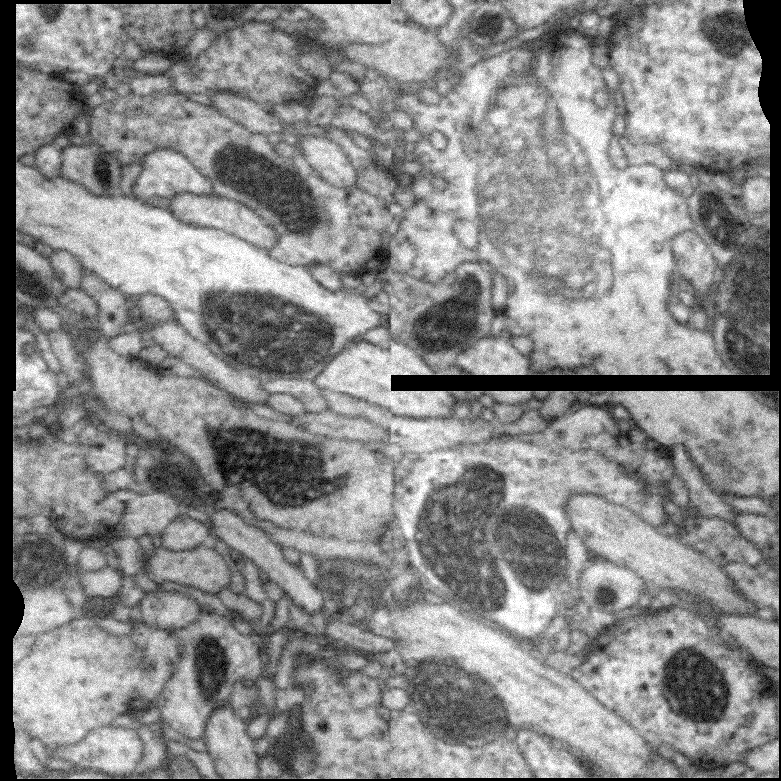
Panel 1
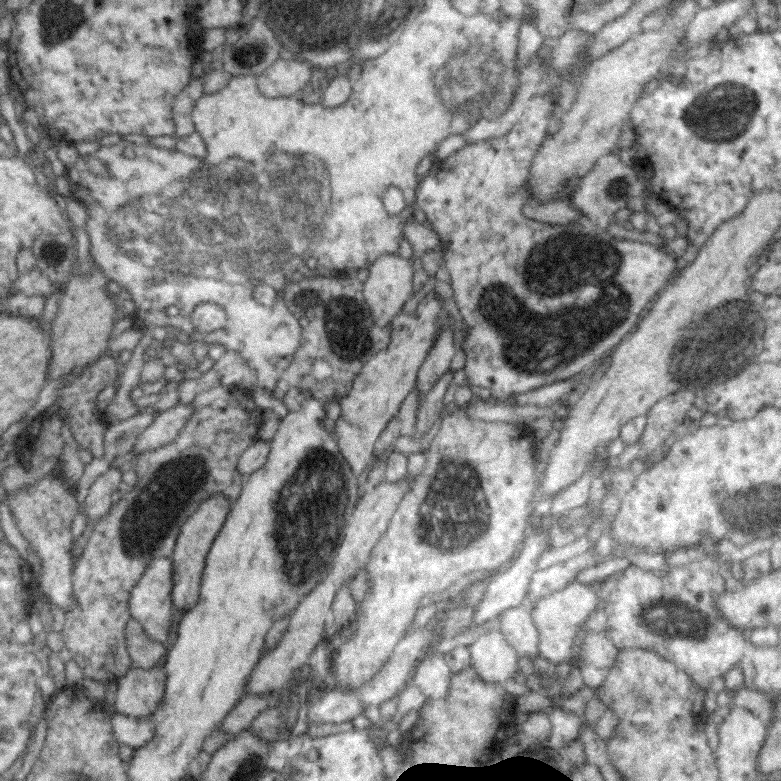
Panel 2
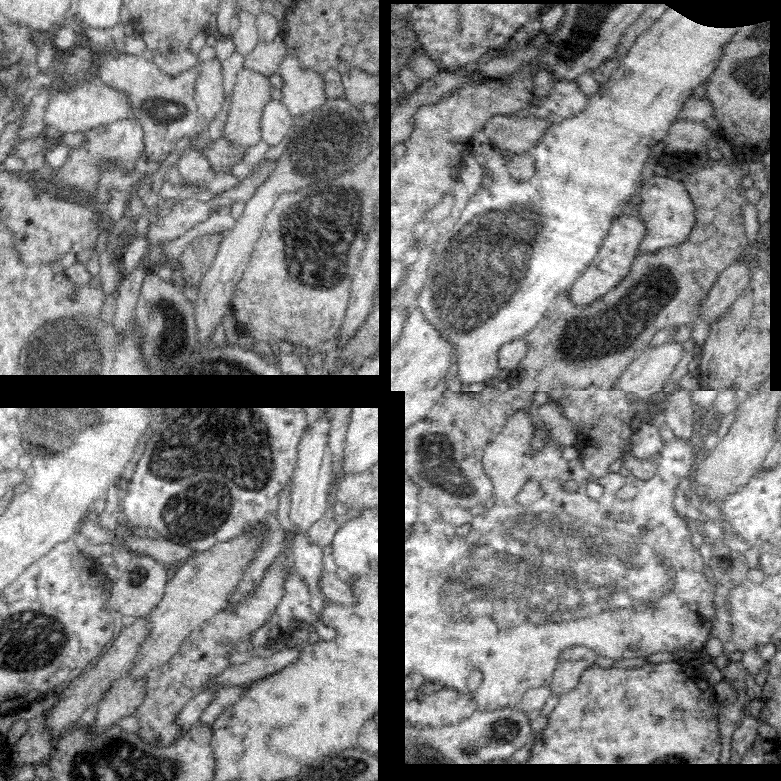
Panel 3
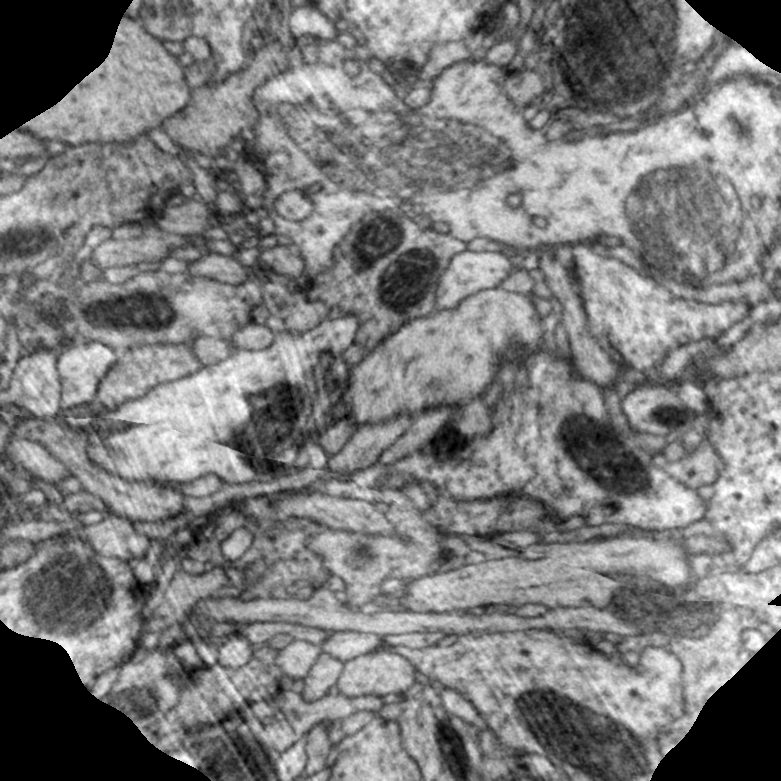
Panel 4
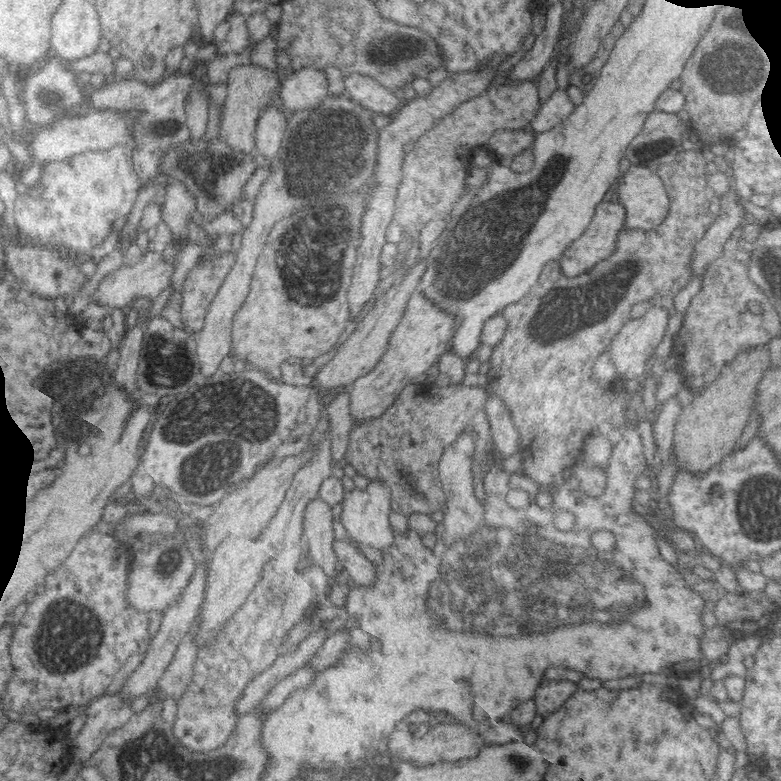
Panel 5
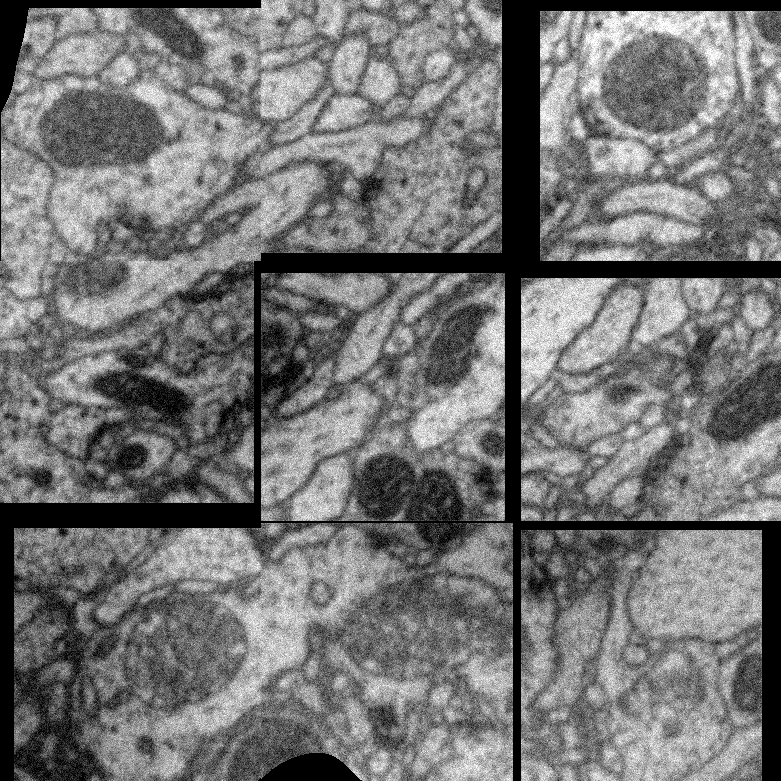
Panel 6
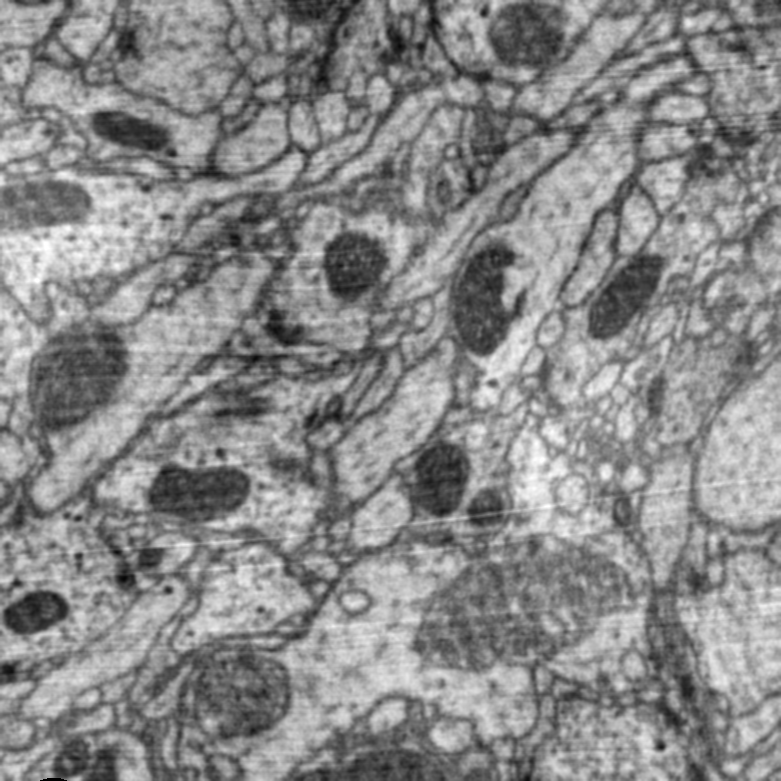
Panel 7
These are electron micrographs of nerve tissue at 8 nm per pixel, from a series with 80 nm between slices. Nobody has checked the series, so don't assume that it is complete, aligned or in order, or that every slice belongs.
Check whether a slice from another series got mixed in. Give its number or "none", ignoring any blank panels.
none

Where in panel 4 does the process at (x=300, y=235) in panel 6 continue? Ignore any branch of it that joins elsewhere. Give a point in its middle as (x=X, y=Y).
(x=361, y=560)

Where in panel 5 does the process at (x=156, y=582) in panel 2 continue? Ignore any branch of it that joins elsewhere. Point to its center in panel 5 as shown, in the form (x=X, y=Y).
(x=643, y=194)

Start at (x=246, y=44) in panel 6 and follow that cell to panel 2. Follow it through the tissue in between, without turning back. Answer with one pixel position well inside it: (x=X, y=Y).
(x=675, y=614)

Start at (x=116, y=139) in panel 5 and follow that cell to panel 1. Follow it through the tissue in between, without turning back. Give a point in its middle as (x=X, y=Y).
(x=228, y=741)

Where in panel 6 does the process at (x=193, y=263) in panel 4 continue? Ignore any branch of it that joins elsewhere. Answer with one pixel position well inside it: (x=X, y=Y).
(x=497, y=450)

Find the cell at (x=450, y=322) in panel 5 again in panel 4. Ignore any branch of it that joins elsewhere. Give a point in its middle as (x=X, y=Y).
(x=410, y=361)

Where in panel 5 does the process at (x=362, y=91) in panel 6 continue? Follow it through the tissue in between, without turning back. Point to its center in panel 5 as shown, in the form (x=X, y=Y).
(x=306, y=88)

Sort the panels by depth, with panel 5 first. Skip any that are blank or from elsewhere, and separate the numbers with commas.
5, 3, 1, 2, 7, 4, 6

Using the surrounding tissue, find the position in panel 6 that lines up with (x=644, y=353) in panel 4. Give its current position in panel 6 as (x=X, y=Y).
(x=163, y=498)

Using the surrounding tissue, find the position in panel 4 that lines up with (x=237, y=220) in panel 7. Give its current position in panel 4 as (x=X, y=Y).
(x=424, y=625)

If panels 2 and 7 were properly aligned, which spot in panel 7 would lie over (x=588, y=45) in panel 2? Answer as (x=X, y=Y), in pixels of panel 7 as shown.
(x=145, y=678)

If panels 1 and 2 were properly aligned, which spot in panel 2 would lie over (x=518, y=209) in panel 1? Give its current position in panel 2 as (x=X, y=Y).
(x=240, y=243)

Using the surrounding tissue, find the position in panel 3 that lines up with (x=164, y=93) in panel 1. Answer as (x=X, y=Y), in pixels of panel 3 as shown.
(x=743, y=231)

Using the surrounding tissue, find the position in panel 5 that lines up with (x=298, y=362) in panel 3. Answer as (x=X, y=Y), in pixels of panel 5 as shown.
(x=298, y=373)

